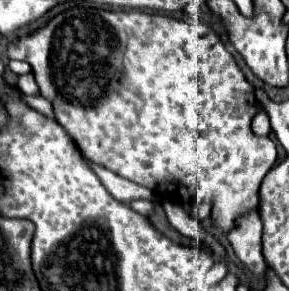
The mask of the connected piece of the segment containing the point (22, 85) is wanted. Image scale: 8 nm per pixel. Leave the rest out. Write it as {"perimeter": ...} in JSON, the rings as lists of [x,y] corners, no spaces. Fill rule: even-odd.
{"perimeter":[[[23,74],[23,76],[19,76],[17,88],[19,88],[21,92],[25,92],[25,94],[39,94],[39,88],[37,88],[37,84],[35,84],[33,74]]]}

